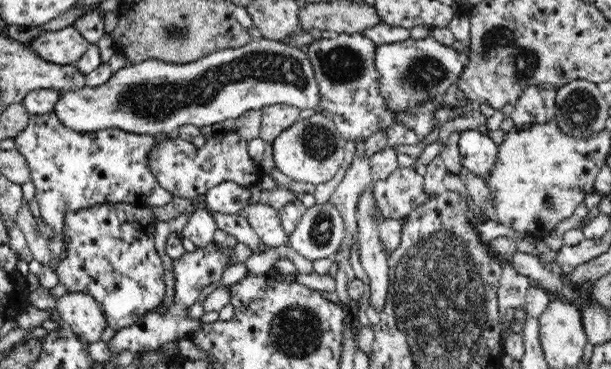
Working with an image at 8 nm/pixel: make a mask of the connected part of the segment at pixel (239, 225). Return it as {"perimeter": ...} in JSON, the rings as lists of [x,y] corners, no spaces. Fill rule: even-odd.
{"perimeter":[[[201,202],[198,203],[198,206],[203,210],[207,210],[207,213],[213,217],[217,229],[225,231],[228,235],[235,236],[239,243],[245,243],[251,247],[254,253],[259,253],[259,236],[245,217],[240,214],[223,214],[222,212],[208,210],[206,205]]]}

